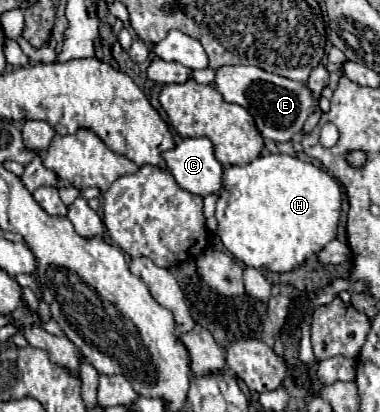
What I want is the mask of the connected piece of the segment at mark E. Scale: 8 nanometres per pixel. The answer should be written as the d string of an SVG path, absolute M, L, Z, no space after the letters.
M238 64L238 66L218 68L214 88L224 96L226 102L240 104L242 108L246 108L254 116L260 134L276 142L292 140L294 134L302 132L306 118L312 112L320 110L318 98L306 84L264 72L262 68L256 68L256 66Z

